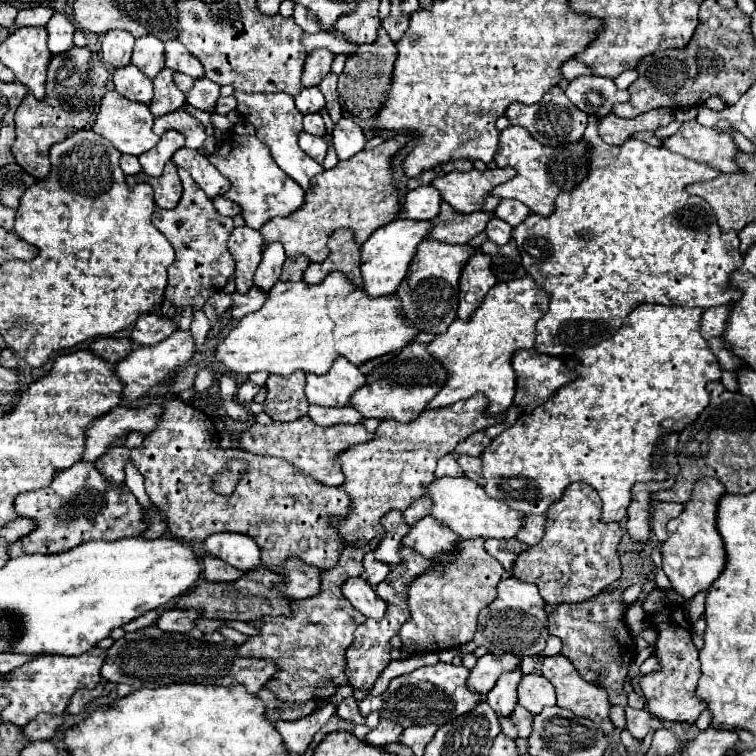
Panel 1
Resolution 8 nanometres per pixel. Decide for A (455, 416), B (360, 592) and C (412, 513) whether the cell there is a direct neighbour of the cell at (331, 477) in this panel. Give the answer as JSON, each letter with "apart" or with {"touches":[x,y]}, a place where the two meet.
{"A":{"touches":[345,451]},"B":"apart","C":"apart"}

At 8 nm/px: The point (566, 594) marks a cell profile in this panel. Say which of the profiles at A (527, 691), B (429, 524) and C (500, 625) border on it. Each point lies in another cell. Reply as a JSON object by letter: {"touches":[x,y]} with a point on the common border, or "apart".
{"A":"apart","B":"apart","C":{"touches":[533,584]}}

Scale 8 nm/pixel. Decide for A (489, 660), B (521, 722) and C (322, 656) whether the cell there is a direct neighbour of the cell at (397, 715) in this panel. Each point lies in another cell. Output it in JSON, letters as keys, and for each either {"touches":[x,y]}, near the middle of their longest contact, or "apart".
{"A":{"touches":[473,689]},"B":"apart","C":"apart"}

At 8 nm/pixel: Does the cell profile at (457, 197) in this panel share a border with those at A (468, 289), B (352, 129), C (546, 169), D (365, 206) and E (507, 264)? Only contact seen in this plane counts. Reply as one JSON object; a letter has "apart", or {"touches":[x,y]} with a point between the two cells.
{"A":"apart","B":"apart","C":{"touches":[509,179]},"D":"apart","E":"apart"}

